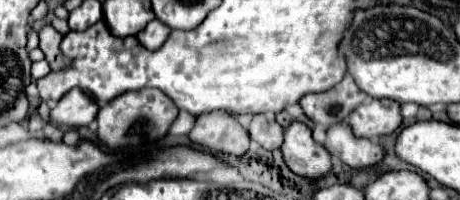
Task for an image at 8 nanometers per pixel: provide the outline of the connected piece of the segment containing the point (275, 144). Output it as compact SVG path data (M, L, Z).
M255 115L249 125L249 137L263 149L279 149L283 141L283 127L277 121L267 121L265 115Z

